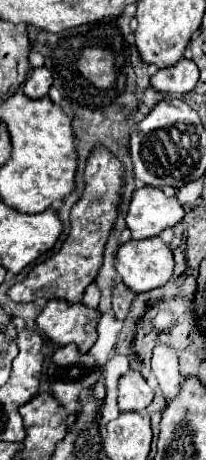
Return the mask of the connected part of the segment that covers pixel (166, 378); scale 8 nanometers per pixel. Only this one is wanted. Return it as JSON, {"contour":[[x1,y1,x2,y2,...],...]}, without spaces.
{"contour":[[163,345,153,349,153,359,151,359,153,375,157,377,157,383,163,391,165,401,169,403,179,395,181,389,181,375,177,369,177,353,173,349,165,349]]}

